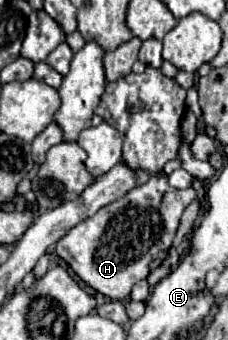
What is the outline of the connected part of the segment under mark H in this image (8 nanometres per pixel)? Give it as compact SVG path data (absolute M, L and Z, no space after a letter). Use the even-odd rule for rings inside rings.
M166 174L150 176L146 184L132 188L126 196L76 224L58 240L56 254L96 292L112 300L126 300L134 282L144 280L150 270L162 264L176 236L176 228L180 226L182 212L194 198L194 188L174 190L168 184ZM166 194L168 200L164 200Z

